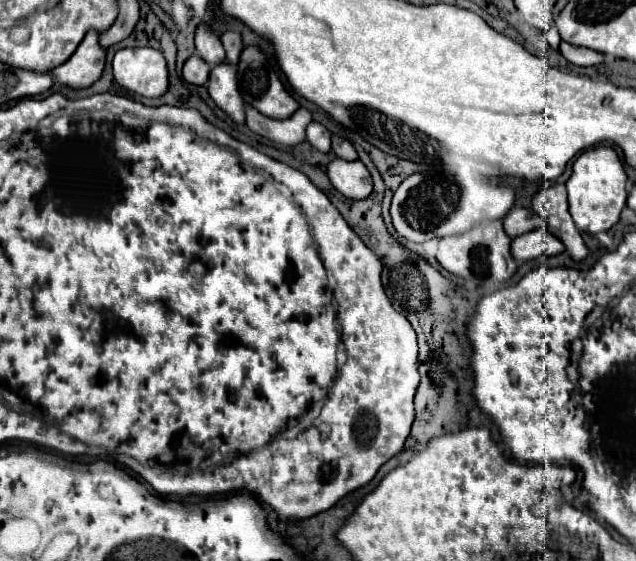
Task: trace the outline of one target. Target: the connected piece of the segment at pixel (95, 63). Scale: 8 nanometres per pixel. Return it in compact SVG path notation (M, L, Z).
M89 30L73 56L51 72L61 84L67 84L71 88L87 88L101 78L105 68L105 56L107 50L99 44L97 30Z

